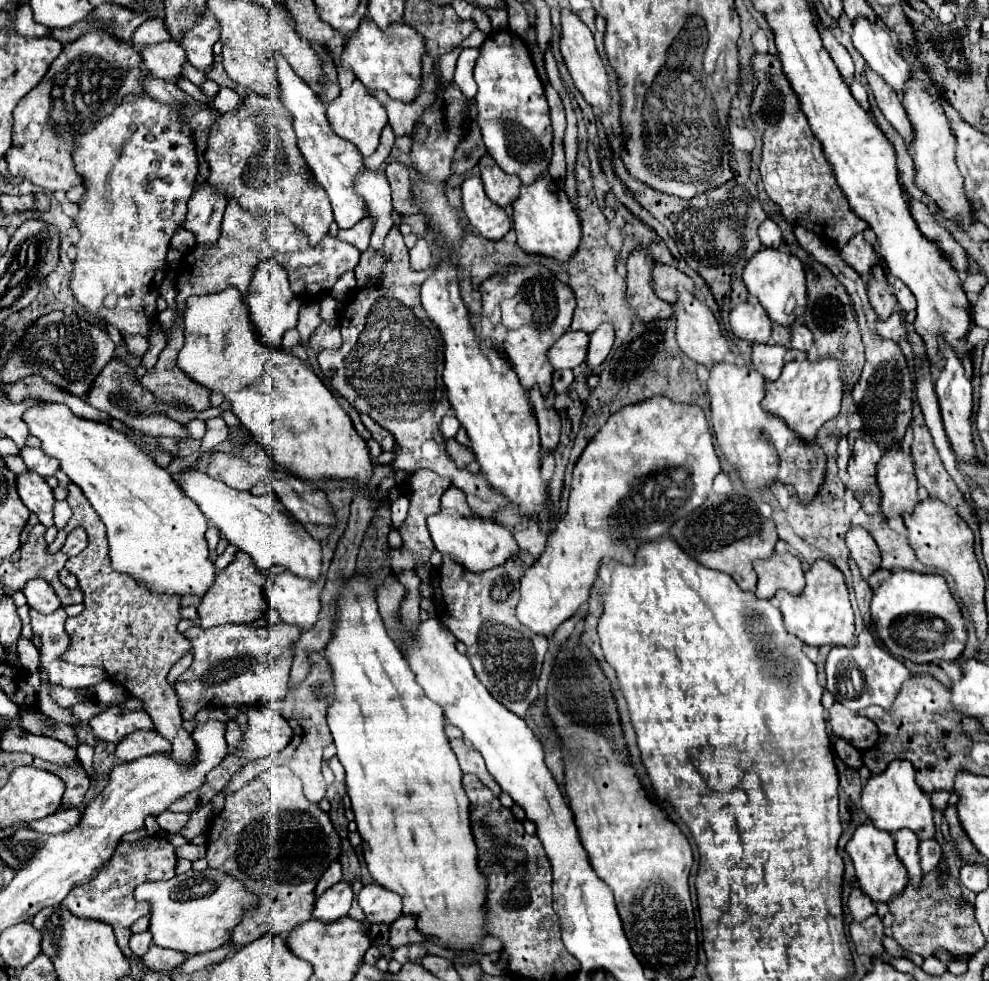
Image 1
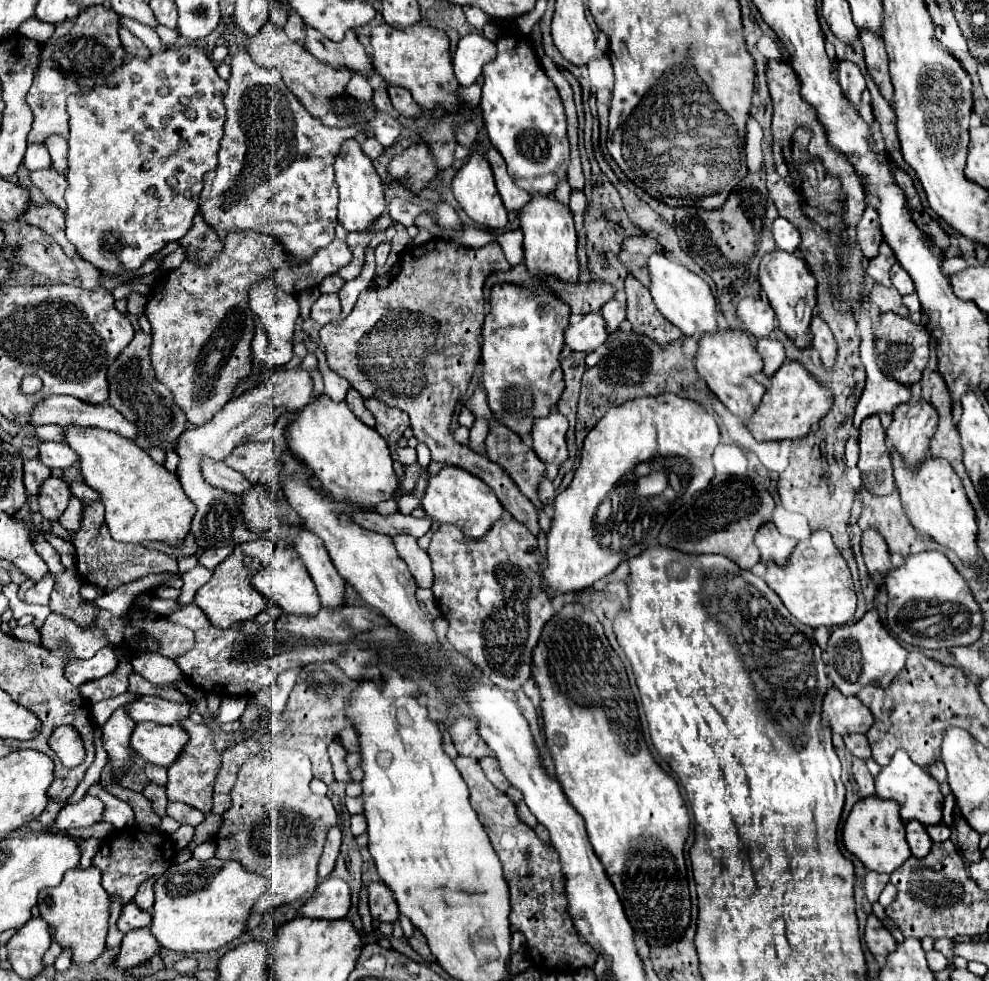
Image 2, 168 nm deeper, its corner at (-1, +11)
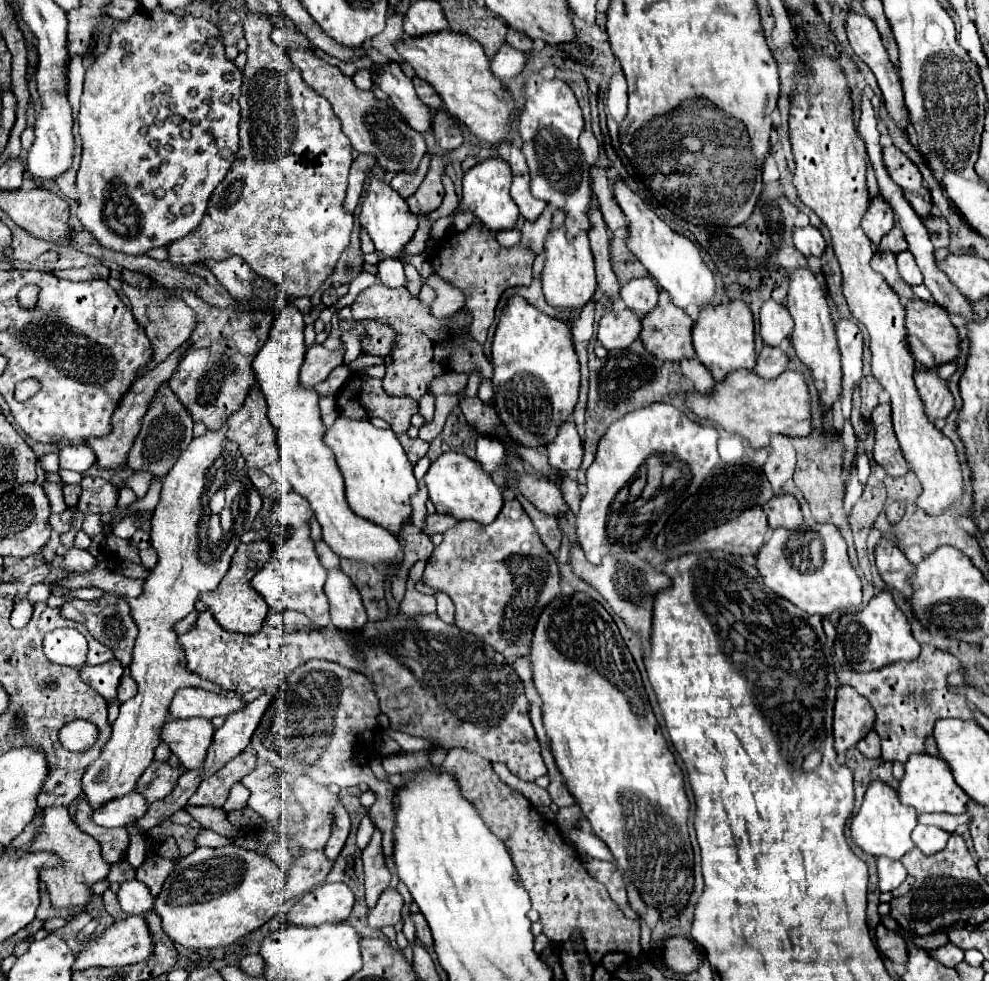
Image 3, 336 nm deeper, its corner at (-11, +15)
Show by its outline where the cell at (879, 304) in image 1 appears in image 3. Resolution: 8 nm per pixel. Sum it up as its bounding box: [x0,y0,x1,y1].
[878,225,908,253]

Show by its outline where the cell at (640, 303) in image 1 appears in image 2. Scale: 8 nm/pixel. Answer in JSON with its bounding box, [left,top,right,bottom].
[624,275,680,343]

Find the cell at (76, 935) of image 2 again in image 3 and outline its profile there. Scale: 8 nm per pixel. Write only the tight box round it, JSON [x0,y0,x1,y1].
[28,807,110,909]

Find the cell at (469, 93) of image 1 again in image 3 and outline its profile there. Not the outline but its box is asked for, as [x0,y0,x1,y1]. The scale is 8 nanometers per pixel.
[490,43,526,81]

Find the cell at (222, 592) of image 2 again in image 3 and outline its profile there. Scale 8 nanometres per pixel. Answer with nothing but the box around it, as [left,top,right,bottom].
[200,539,272,635]

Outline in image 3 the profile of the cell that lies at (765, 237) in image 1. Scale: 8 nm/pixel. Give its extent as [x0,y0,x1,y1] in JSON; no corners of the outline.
[794,225,826,257]

